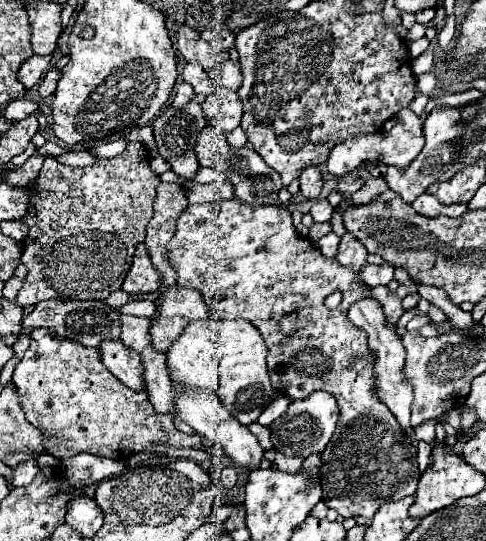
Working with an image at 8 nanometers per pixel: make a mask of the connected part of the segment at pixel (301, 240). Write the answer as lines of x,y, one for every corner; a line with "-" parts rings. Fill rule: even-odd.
160,183
158,189
156,189
156,197
154,197
154,217
150,219
148,223
148,229
146,229
146,249
150,253
150,259
154,263
154,267
158,269
158,275
160,275
160,293
164,293
166,289
174,287
176,285
176,275
178,275
178,285
180,287
186,287
186,289
194,289
202,295
208,311
210,311
210,317
212,319
246,319
250,321
256,329
260,329
264,341
266,341
266,347
268,347
268,373
270,373
270,381
274,383
274,389
282,395
288,395
290,399
304,399
308,397
312,391
326,391
330,393
336,401
338,401
338,407
340,407
340,417
338,417
338,425
336,425
336,431
330,439
330,443
326,445
326,449
322,451
322,467
320,467
320,479
322,479
322,491
324,491
324,501
330,509
336,509
338,515
342,515
344,519
346,517
372,517
380,505
388,503
388,501
400,501
408,495
414,495
416,493
416,487
418,487
418,479
420,479
420,471
418,471
418,461
416,461
416,449
414,445
406,439
406,433
402,431
400,423
396,421
396,417
390,413
390,409
376,397
376,373
374,373
374,357
368,349
368,333
360,327
356,327
350,319
348,319
348,309
352,303
368,297
368,289
358,285
354,281
354,269
352,267
342,267
336,259
326,259
318,245
306,237
300,237
292,225
292,217
290,217
290,211
286,207
278,207
278,205
266,205
266,207
250,207
250,205
242,205
240,201
232,199
232,201
216,201
216,203
204,203
204,205
188,205
188,197
182,189
182,185
178,183
-
334,291
340,291
342,293
342,303
336,307
336,309
328,309
324,305
324,299
334,293
-
292,311
298,311
298,319
296,319
296,331
294,335
282,335
280,333
280,319

